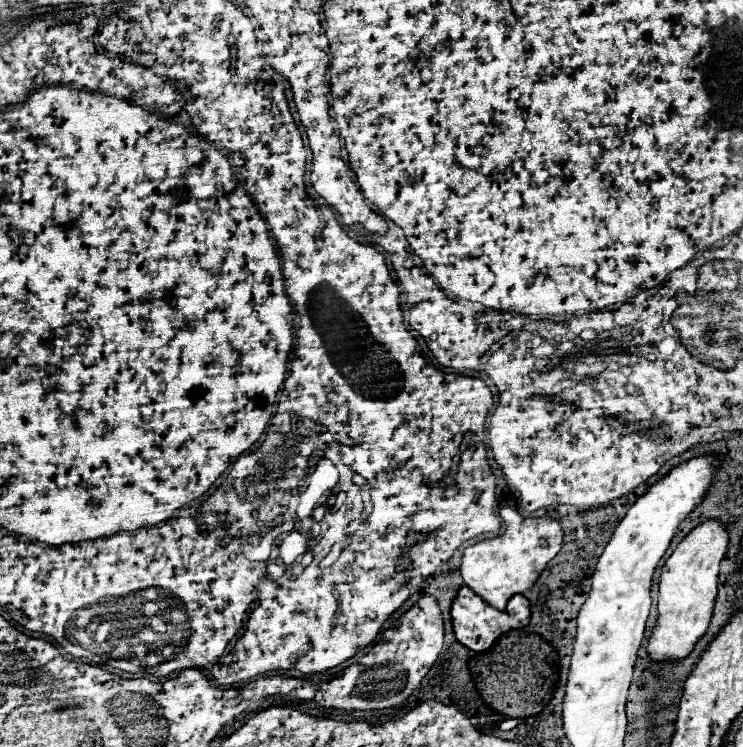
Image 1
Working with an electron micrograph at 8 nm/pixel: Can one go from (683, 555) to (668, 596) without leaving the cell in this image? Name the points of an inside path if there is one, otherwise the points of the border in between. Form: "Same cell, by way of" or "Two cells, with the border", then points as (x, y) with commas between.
Same cell, by way of (677, 576)

